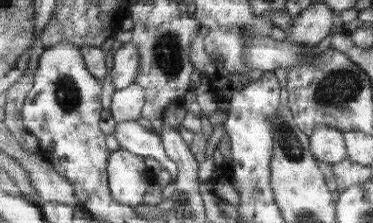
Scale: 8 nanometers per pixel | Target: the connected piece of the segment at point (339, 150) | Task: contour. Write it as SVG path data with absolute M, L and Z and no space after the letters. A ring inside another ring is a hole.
M323 124L312 136L313 153L319 161L338 163L350 159L347 134L339 128Z

